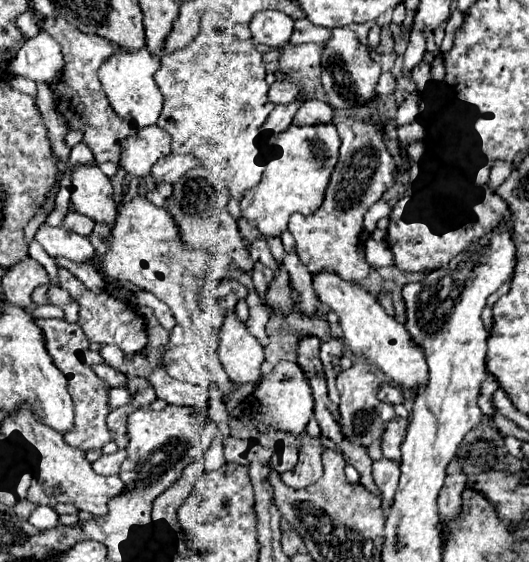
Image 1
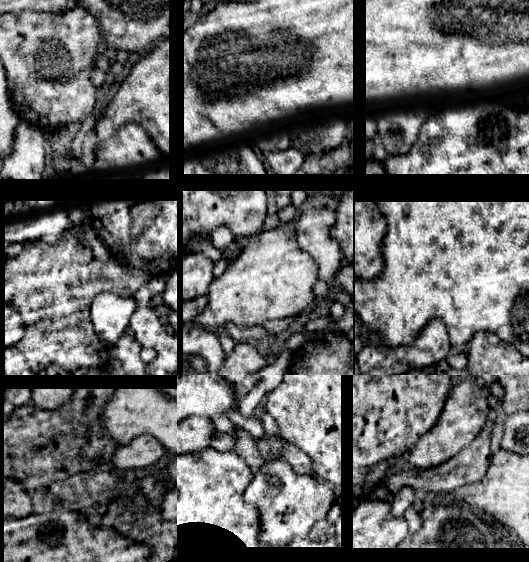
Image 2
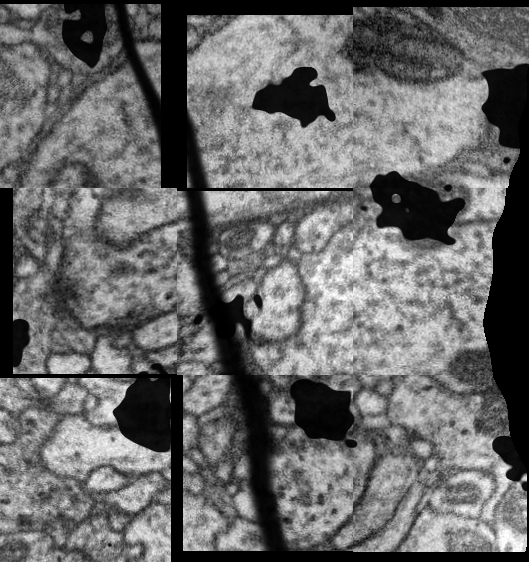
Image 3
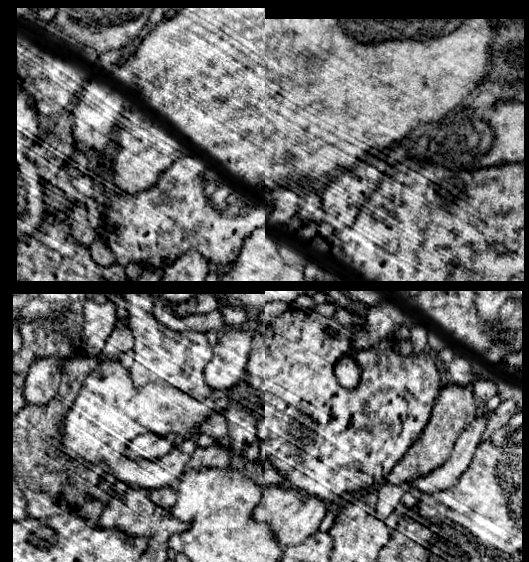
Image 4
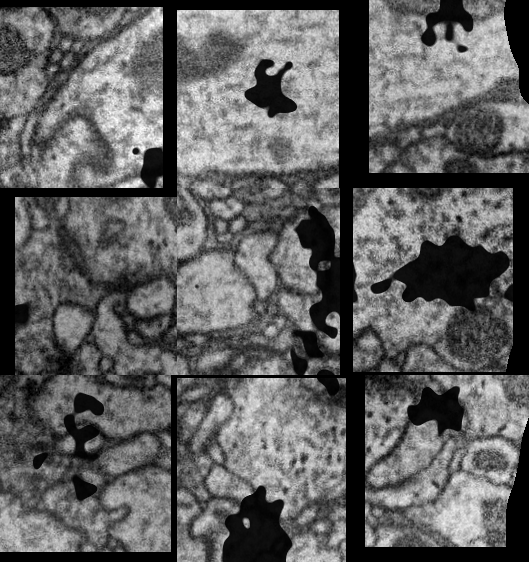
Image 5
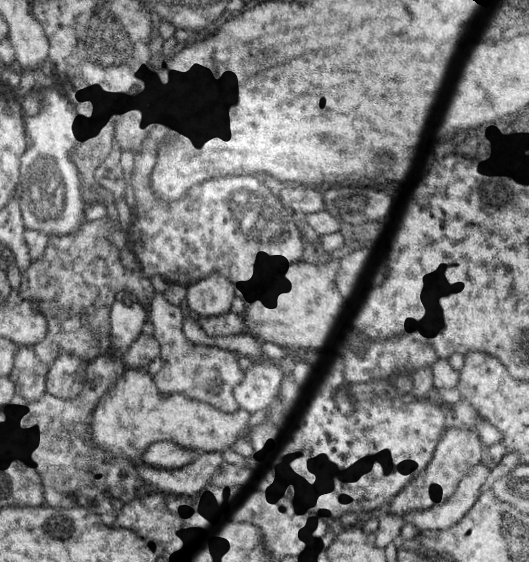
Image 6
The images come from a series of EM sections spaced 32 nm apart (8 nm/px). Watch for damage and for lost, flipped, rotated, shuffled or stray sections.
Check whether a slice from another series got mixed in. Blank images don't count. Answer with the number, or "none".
1

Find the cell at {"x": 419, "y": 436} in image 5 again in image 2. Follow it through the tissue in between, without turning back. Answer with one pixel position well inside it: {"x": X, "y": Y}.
{"x": 467, "y": 411}

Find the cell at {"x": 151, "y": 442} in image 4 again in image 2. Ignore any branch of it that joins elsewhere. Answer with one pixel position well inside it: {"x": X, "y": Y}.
{"x": 144, "y": 452}

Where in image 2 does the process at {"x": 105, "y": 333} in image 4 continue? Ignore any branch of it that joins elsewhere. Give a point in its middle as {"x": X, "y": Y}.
{"x": 111, "y": 314}

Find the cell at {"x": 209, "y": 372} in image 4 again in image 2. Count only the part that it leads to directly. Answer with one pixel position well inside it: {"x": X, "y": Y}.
{"x": 240, "y": 367}

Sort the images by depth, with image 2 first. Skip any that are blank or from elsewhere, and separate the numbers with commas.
2, 5, 3, 6, 4

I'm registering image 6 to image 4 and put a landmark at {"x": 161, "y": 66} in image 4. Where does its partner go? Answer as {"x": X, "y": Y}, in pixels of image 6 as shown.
{"x": 235, "y": 54}

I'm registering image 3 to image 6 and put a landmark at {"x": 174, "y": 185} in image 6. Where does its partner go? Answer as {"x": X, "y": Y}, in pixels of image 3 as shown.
{"x": 123, "y": 233}

